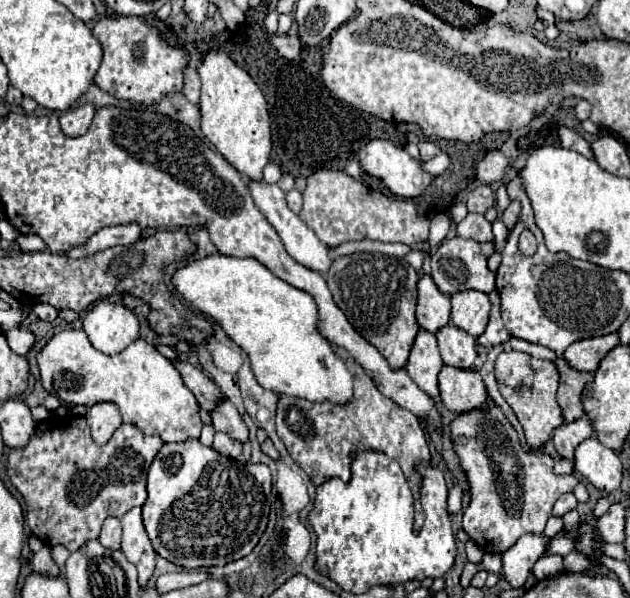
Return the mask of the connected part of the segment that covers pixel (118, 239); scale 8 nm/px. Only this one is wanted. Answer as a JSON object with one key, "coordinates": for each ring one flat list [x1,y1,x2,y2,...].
{"coordinates":[[137,224,109,226,103,230,97,230,83,246,73,246,65,254,69,258,87,258,87,256,93,256,105,248,117,246,117,244,133,244,139,238,141,238,141,228]]}

